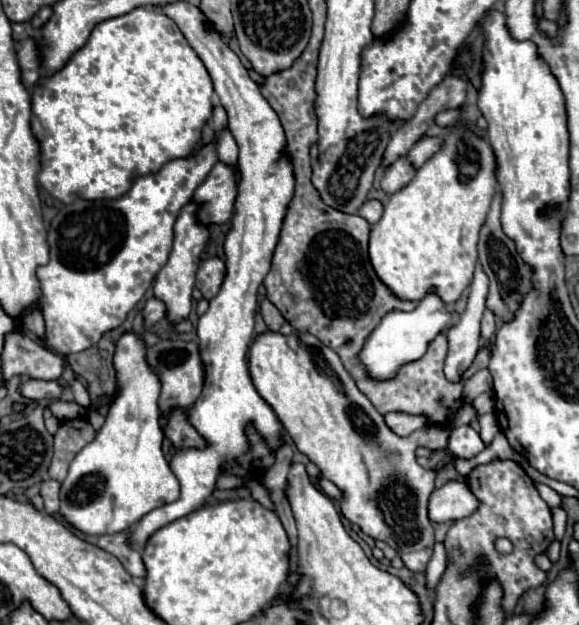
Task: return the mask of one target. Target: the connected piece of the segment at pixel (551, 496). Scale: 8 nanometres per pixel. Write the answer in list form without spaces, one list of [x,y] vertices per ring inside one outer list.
[[[537,484],[535,488],[537,488],[537,492],[541,494],[541,498],[543,498],[551,508],[561,506],[561,496],[559,496],[553,488],[549,488],[549,486],[545,486],[545,484]]]

